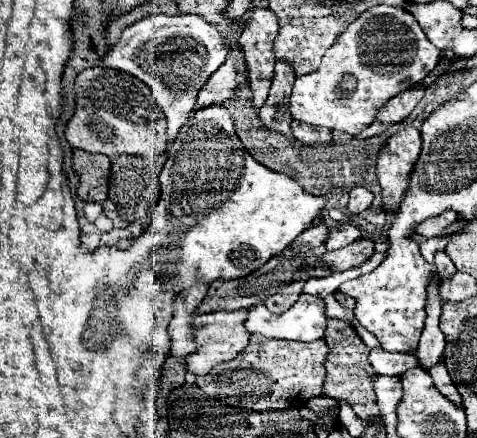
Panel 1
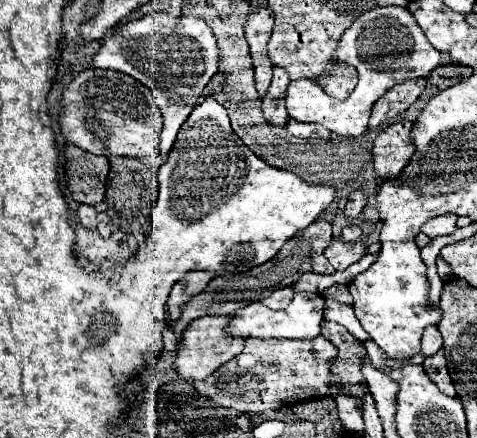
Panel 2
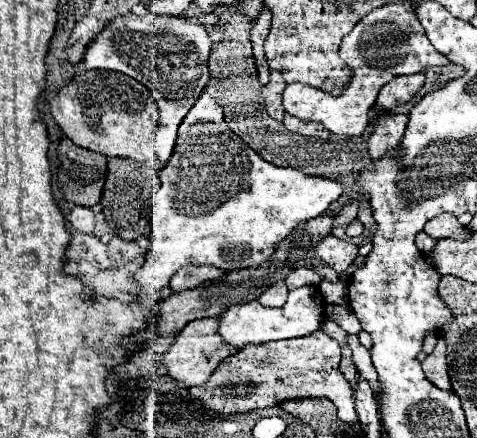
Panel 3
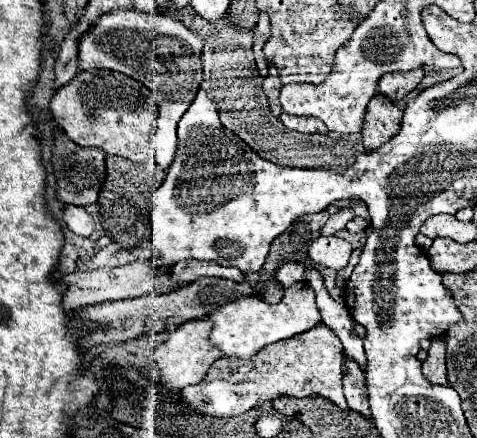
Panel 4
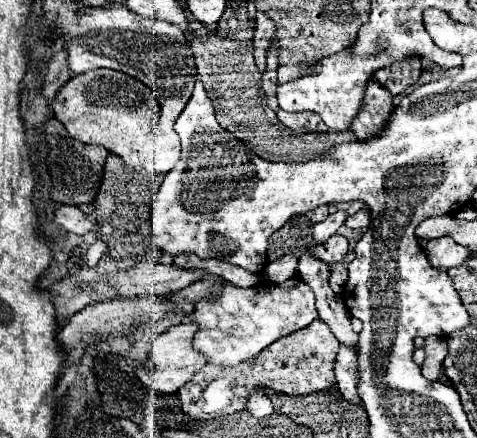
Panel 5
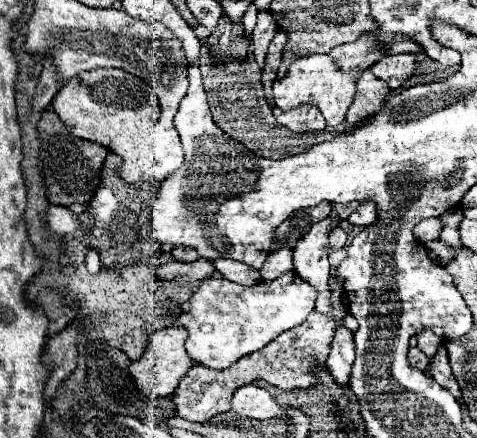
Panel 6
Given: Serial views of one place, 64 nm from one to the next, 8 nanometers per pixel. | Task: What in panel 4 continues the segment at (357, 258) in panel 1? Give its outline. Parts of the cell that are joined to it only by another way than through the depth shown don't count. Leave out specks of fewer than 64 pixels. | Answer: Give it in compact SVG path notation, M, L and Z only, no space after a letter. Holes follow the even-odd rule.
M322 236L314 240L314 244L308 248L308 256L320 264L334 270L340 270L348 264L348 258L352 254L352 246L338 238L338 236Z

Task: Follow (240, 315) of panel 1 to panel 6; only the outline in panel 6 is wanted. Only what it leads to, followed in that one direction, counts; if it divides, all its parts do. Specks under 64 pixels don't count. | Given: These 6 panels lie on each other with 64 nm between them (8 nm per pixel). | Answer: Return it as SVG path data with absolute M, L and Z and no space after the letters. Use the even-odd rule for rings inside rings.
M178 326L162 328L152 334L140 360L134 360L130 364L130 374L136 382L138 392L142 392L144 396L152 396L152 398L158 398L158 396L168 398L176 390L180 378L194 366L194 362L190 360L190 356L184 350L184 340L186 340L186 330L178 328Z

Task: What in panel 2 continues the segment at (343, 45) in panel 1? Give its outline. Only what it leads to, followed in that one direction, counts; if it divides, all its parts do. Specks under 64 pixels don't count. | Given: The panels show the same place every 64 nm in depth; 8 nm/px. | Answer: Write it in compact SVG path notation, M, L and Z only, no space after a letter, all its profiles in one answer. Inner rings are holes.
M382 6L358 16L356 22L342 34L336 60L352 64L358 70L358 84L354 92L346 100L334 100L312 80L292 80L284 98L288 116L298 122L322 124L340 136L360 136L368 128L374 102L402 80L428 76L430 70L440 66L440 52L432 48L422 28L416 24L416 18L406 8Z

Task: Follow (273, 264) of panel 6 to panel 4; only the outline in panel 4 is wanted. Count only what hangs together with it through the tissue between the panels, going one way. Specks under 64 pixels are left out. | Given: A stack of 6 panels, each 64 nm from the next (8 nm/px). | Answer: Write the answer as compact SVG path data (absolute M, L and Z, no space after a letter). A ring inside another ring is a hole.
M288 262L288 264L282 264L278 270L276 270L276 276L274 276L284 288L294 284L294 282L300 282L304 280L304 268L300 262Z

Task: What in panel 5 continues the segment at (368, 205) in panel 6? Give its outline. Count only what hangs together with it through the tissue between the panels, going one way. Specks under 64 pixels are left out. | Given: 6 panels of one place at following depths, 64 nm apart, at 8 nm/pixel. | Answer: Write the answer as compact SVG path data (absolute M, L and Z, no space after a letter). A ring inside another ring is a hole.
M368 208L356 212L354 216L350 216L350 218L346 220L346 226L348 226L348 228L368 228L370 224L372 224L372 218L370 218Z

